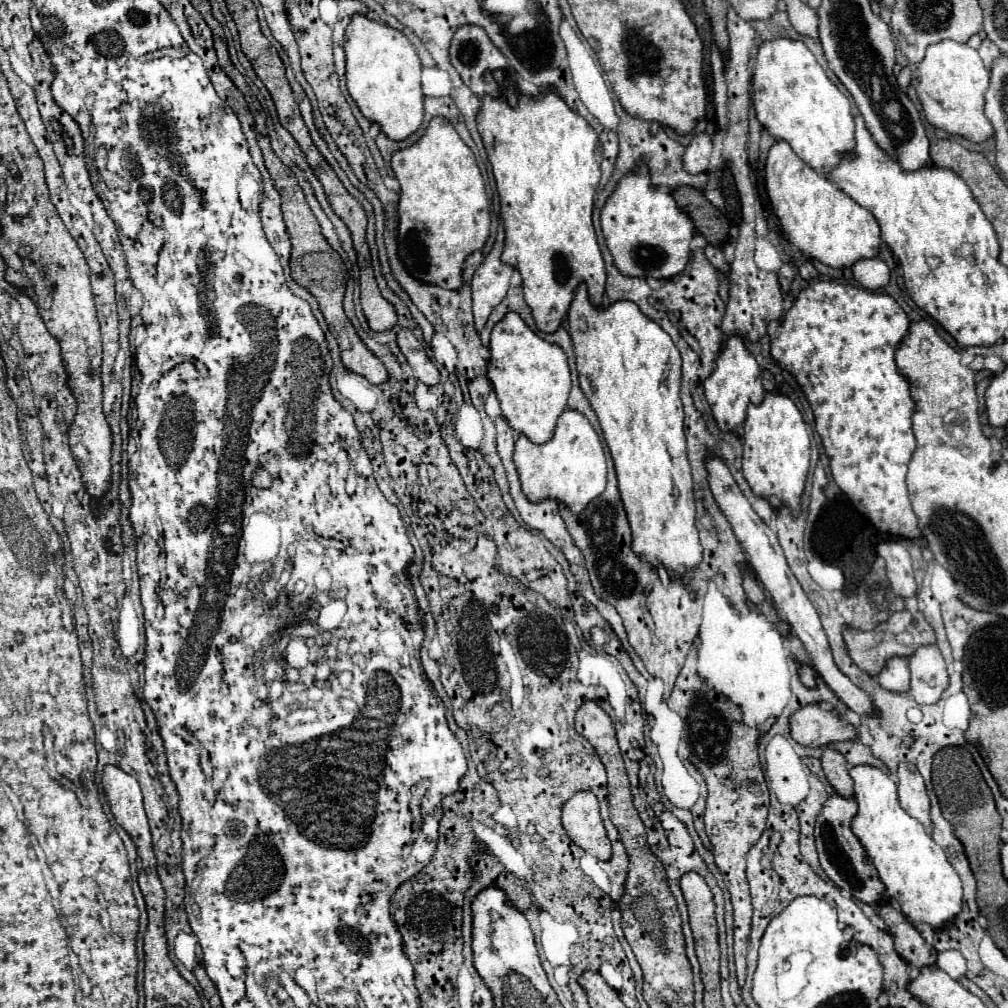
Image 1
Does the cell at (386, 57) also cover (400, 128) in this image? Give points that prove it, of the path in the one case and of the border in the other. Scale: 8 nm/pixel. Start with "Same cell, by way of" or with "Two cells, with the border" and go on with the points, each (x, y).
Same cell, by way of (386, 93)

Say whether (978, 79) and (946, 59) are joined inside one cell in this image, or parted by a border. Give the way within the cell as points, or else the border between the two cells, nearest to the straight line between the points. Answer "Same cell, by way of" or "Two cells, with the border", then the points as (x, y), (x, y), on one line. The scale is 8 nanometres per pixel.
Same cell, by way of (963, 72)

